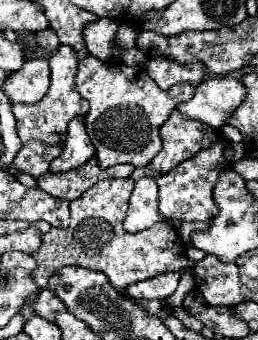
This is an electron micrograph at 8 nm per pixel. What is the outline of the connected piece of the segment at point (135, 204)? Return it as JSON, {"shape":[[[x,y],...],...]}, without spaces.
{"shape":[[[144,177],[136,181],[132,197],[130,197],[128,215],[124,219],[124,229],[128,233],[138,233],[158,222],[167,222],[173,227],[179,227],[179,223],[166,219],[158,213],[158,204],[159,193],[156,180]]]}

